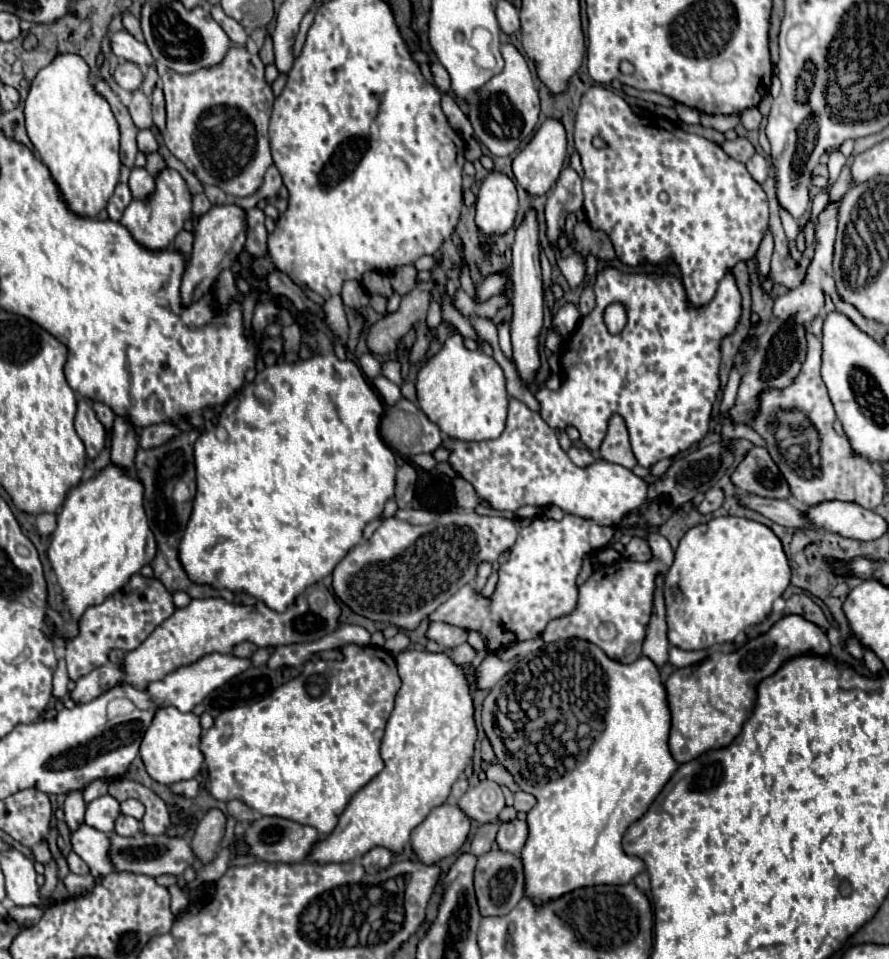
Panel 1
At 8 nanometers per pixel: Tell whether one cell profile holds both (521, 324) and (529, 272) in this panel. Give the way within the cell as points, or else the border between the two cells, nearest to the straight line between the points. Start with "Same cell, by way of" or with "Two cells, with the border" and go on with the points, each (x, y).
Same cell, by way of (528, 298)

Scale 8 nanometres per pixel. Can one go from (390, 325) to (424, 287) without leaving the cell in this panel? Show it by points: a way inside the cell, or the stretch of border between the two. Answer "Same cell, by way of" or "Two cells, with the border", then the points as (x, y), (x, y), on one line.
Same cell, by way of (407, 308)

